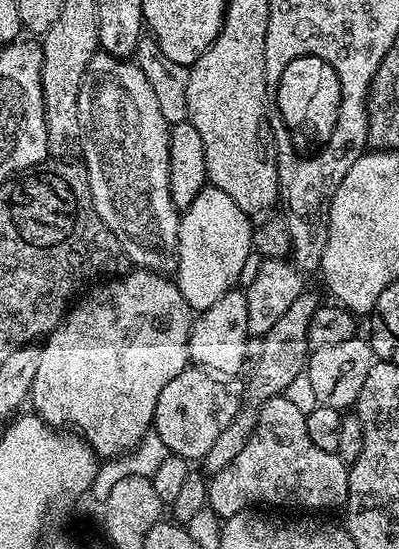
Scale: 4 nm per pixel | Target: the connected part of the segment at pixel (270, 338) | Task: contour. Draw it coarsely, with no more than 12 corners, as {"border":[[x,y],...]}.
{"border":[[304,291],[262,338],[245,400],[281,397],[303,376],[320,298]]}

